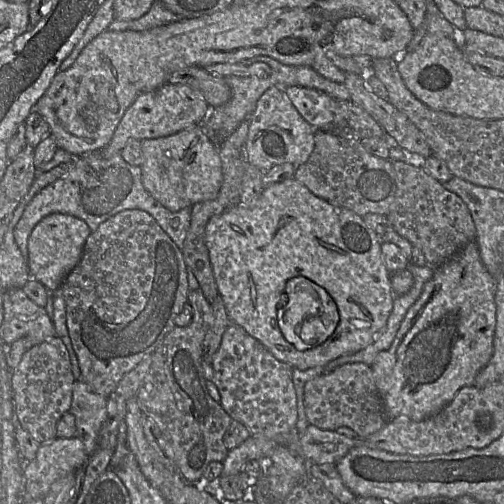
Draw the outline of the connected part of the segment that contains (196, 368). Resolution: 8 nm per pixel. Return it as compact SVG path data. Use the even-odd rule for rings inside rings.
M201 289L189 290L188 301L193 308L193 319L189 326L178 327L167 334L161 344L152 353L152 363L137 393L137 402L141 413L156 423L171 446L177 471L188 483L197 483L211 462L223 462L229 450L225 446L224 436L232 422L230 415L222 405L209 394L203 374L203 341L213 325L213 311Z

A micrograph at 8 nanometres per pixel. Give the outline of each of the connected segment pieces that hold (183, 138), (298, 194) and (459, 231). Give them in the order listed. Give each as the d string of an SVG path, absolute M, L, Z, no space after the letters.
M192 125L170 136L141 141L143 186L167 209L179 211L218 196L223 182L219 149L200 126Z
M289 178L264 188L261 197L254 204L239 203L227 208L221 214L211 217L206 225L205 242L209 250L217 288L224 302L230 323L242 327L277 360L300 370L325 366L336 358L366 348L384 330L393 309L395 295L391 284L392 274L387 269L383 259L380 236L366 225L360 215L318 197L295 178Z
M392 161L395 179L395 199L386 215L389 226L418 247L425 255L427 264L437 268L454 257L468 243L476 241L476 228L464 201L445 189L441 182L427 173L423 166Z

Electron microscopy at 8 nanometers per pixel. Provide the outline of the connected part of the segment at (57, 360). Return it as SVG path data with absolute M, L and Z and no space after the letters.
M58 336L28 349L18 366L11 371L17 425L40 444L57 438L56 426L60 418L70 409L74 382L69 353Z

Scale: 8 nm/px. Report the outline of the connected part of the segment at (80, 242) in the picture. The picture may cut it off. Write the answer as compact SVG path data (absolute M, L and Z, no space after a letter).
M54 213L43 218L35 226L28 240L27 262L32 279L39 281L50 291L60 289L66 276L80 262L91 233L83 220L71 215Z

